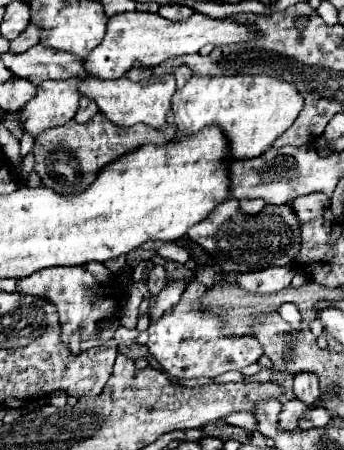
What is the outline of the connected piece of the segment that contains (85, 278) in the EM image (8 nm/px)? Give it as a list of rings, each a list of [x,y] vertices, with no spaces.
[[[57,267],[57,269],[41,269],[41,273],[33,273],[33,277],[25,277],[19,281],[17,291],[19,293],[27,293],[27,295],[37,295],[37,297],[45,297],[49,301],[53,301],[57,305],[59,311],[59,319],[61,319],[61,329],[63,329],[63,339],[65,343],[69,343],[69,335],[77,329],[83,327],[83,337],[87,339],[95,333],[97,325],[105,319],[111,317],[117,311],[117,303],[115,301],[99,301],[99,295],[107,297],[107,295],[115,295],[117,293],[117,283],[113,283],[111,287],[101,287],[93,275],[85,269],[85,267]]]

